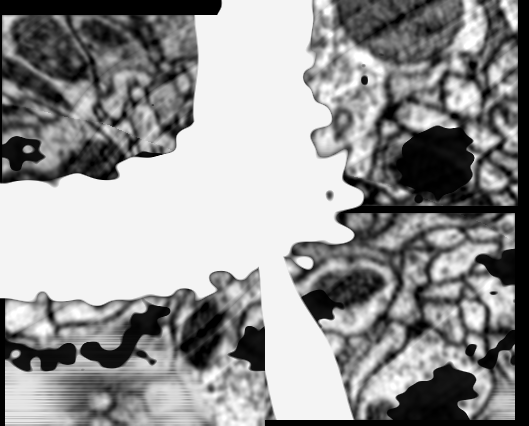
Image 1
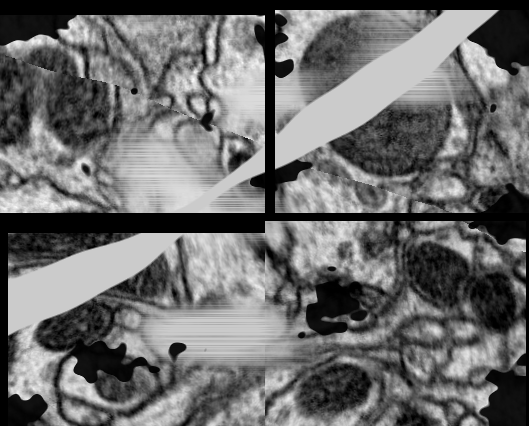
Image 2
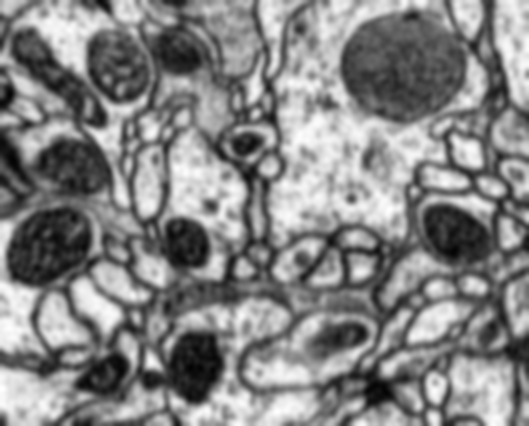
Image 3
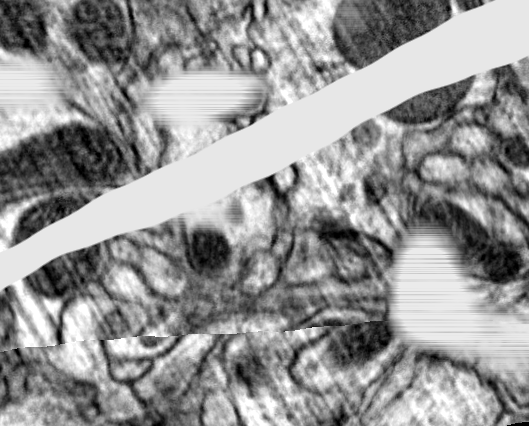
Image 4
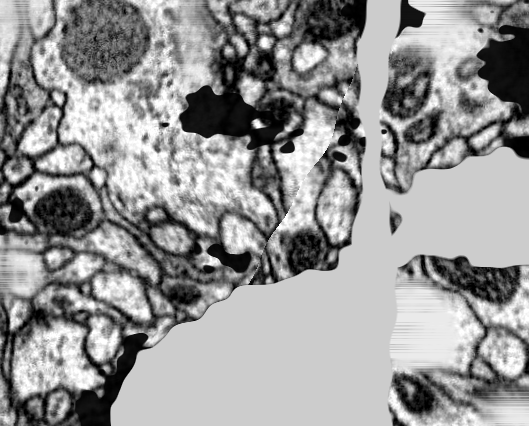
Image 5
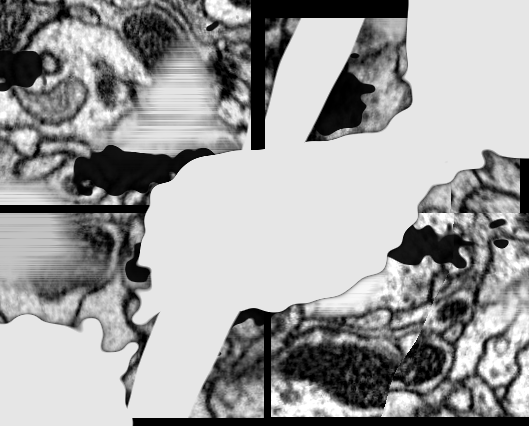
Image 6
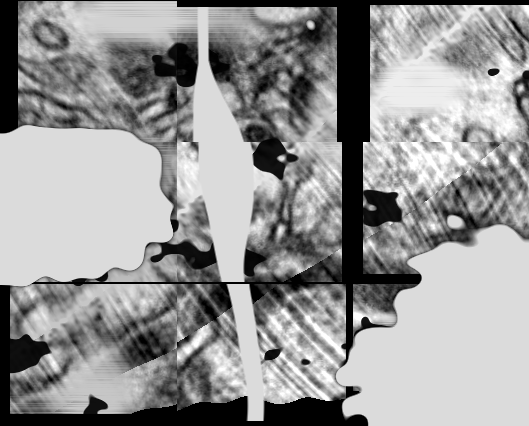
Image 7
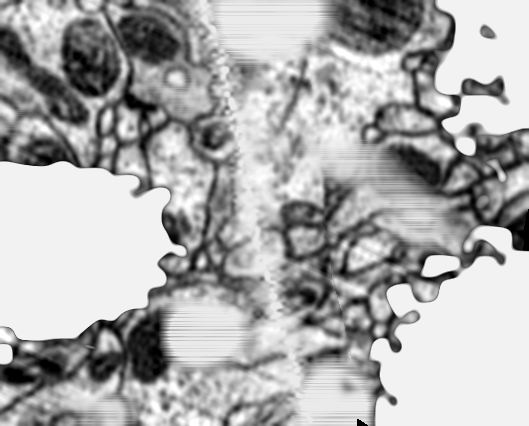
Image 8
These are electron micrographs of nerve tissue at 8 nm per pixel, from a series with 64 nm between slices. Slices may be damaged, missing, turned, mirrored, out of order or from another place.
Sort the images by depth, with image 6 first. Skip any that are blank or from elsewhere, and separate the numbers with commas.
6, 7, 5, 8, 3, 1, 4, 2

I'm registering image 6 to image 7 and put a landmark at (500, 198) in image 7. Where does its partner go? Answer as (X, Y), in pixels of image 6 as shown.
(469, 252)

